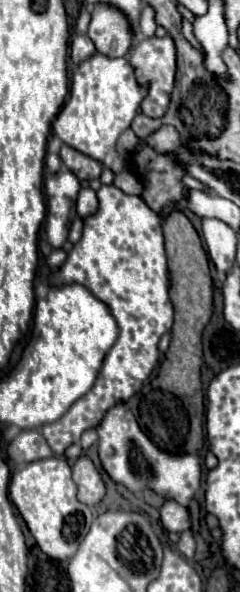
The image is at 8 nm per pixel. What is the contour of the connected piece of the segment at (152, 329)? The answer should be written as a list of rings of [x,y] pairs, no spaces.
[[[114,185],[98,189],[96,213],[84,217],[82,239],[66,255],[66,261],[50,275],[52,285],[84,285],[96,299],[108,305],[118,325],[118,339],[104,357],[94,387],[80,397],[58,421],[40,429],[50,449],[62,455],[68,445],[78,443],[80,435],[96,427],[104,413],[116,403],[128,401],[148,379],[158,363],[158,341],[170,331],[174,309],[168,297],[168,265],[160,215],[152,211],[140,195],[128,195]]]

